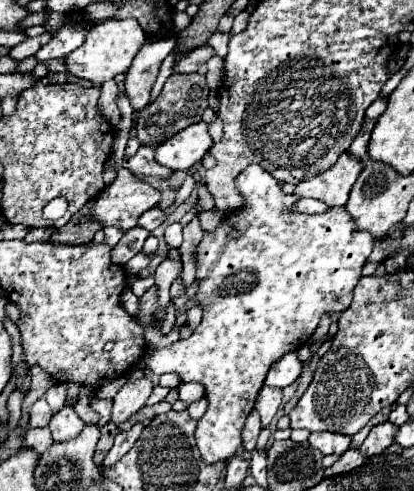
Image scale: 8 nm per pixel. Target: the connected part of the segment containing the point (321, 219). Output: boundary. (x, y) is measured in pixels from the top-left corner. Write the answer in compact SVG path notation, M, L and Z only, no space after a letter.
M250 165L244 173L238 175L236 179L236 187L240 189L240 193L244 195L246 203L242 209L230 213L214 233L204 233L204 239L198 247L198 257L196 257L196 265L198 265L198 303L204 307L204 317L202 317L202 323L196 327L194 335L188 337L188 339L182 339L180 343L174 343L172 347L166 347L166 349L156 349L152 355L146 355L144 361L146 361L146 369L152 371L154 375L164 375L164 373L178 373L182 377L182 381L196 381L196 383L202 383L204 389L206 389L206 399L210 401L208 405L208 411L206 415L198 421L198 427L196 427L196 445L200 449L200 455L202 455L202 461L204 463L216 463L216 461L222 461L222 459L230 459L240 447L242 447L242 427L244 427L244 421L246 421L246 415L254 409L254 403L256 403L256 395L260 391L260 387L264 385L264 379L266 379L266 373L270 369L270 365L274 361L278 361L282 355L290 353L290 351L298 351L310 337L312 333L316 331L318 327L318 321L324 313L340 313L340 311L346 311L352 303L352 293L354 293L354 287L358 283L358 279L362 277L362 267L374 247L374 237L368 233L368 231L358 231L358 227L354 227L350 223L350 215L346 211L346 207L330 207L328 211L320 213L320 215L300 215L300 213L290 213L288 209L294 205L294 201L298 199L296 195L286 195L282 193L282 185L270 175L266 173L260 165Z

